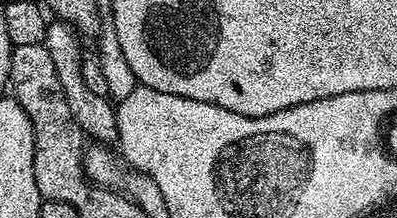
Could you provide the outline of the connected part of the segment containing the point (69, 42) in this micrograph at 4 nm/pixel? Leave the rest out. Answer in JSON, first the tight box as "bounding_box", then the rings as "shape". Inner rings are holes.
{"bounding_box":[44,20,118,144],"shape":[[[54,20],[47,25],[44,45],[52,56],[52,64],[56,64],[56,76],[60,76],[60,84],[66,93],[68,108],[87,139],[106,144],[118,137],[118,111],[109,97],[96,96],[96,92],[92,92],[88,84],[84,84],[84,72],[82,71],[84,51],[78,41],[80,41],[79,35],[69,22]]]}

